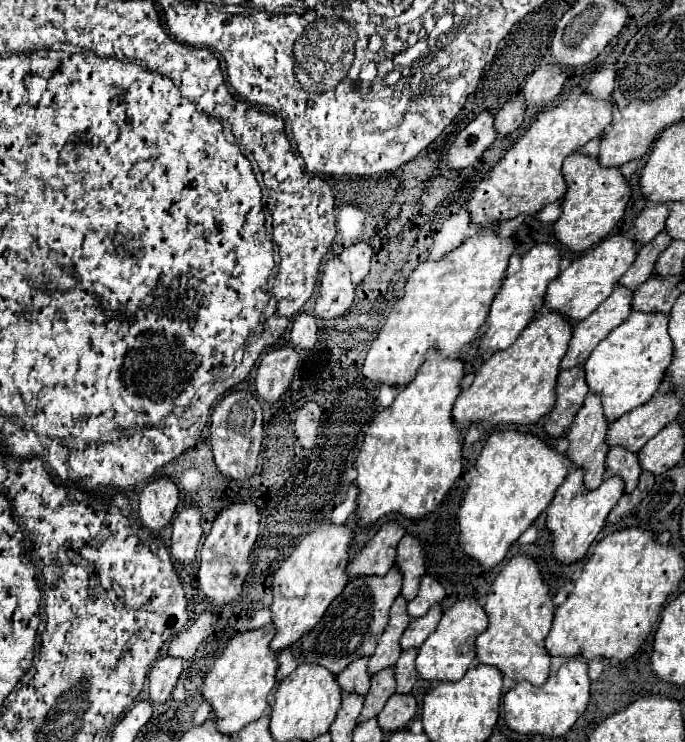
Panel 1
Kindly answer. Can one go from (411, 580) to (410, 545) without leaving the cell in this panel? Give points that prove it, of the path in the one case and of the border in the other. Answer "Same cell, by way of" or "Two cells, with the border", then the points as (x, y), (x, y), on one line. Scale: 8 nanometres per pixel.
Same cell, by way of (411, 563)

